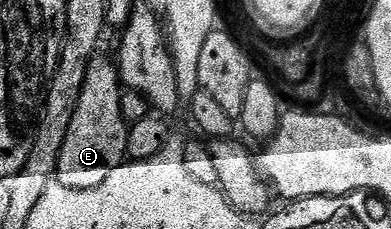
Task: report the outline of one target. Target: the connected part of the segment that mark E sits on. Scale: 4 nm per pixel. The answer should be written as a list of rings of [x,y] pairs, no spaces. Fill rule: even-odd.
[[[96,58],[89,63],[88,73],[84,79],[84,89],[80,92],[78,106],[74,110],[74,118],[70,122],[70,130],[66,134],[66,142],[62,142],[62,154],[58,158],[55,179],[62,186],[70,186],[74,190],[86,190],[106,182],[112,171],[119,164],[125,163],[128,155],[128,129],[130,127],[122,114],[120,97],[122,81],[115,63]]]

